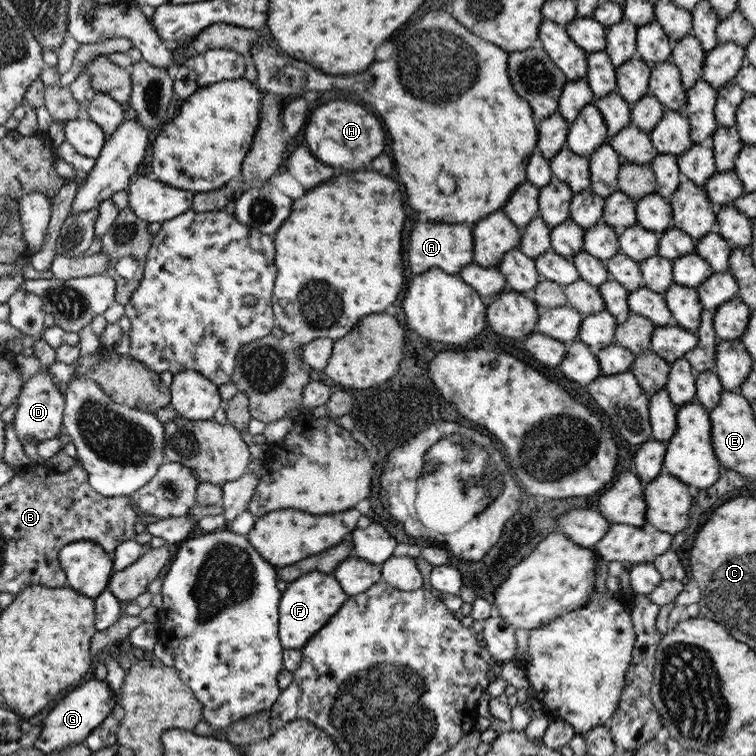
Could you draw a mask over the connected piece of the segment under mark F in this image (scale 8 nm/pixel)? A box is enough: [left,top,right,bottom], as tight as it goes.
[278,572,348,649]

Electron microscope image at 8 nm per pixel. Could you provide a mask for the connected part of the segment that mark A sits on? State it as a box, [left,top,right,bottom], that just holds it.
[407,222,473,275]

